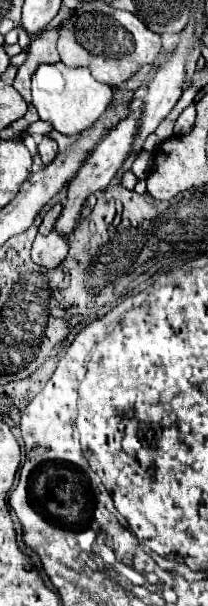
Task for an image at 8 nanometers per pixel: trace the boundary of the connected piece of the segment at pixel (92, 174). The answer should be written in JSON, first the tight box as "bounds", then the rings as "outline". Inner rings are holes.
{"bounds":[56,113,138,237],"outline":[[[132,113],[130,117],[122,119],[122,121],[102,139],[102,143],[100,143],[100,145],[94,149],[94,153],[86,159],[86,163],[82,165],[82,169],[78,171],[78,175],[70,181],[70,185],[68,185],[68,201],[66,201],[64,209],[62,209],[62,215],[60,215],[58,221],[56,221],[56,231],[58,231],[60,235],[70,237],[72,231],[74,231],[74,227],[76,227],[76,223],[78,223],[78,219],[80,219],[80,209],[82,209],[86,197],[92,195],[92,193],[98,193],[98,191],[102,191],[104,187],[110,185],[110,181],[114,179],[118,167],[122,165],[122,159],[126,159],[126,155],[130,153],[130,143],[134,141],[134,131],[136,131],[136,129],[138,129],[138,113]]]}

